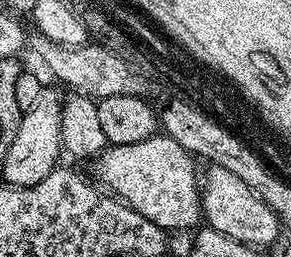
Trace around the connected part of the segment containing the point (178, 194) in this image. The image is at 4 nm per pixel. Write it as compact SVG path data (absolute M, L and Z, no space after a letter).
M156 135L141 139L141 143L108 145L94 158L93 165L94 180L108 193L145 215L149 223L157 223L164 231L194 230L200 224L203 215L201 173L195 170L196 158L172 137Z

